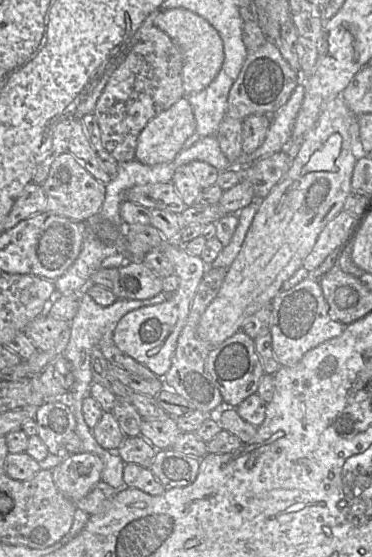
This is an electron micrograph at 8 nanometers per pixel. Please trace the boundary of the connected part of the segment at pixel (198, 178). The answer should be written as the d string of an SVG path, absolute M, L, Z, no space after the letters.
M192 161L176 169L171 183L187 207L207 189L216 185L220 172L202 161Z

